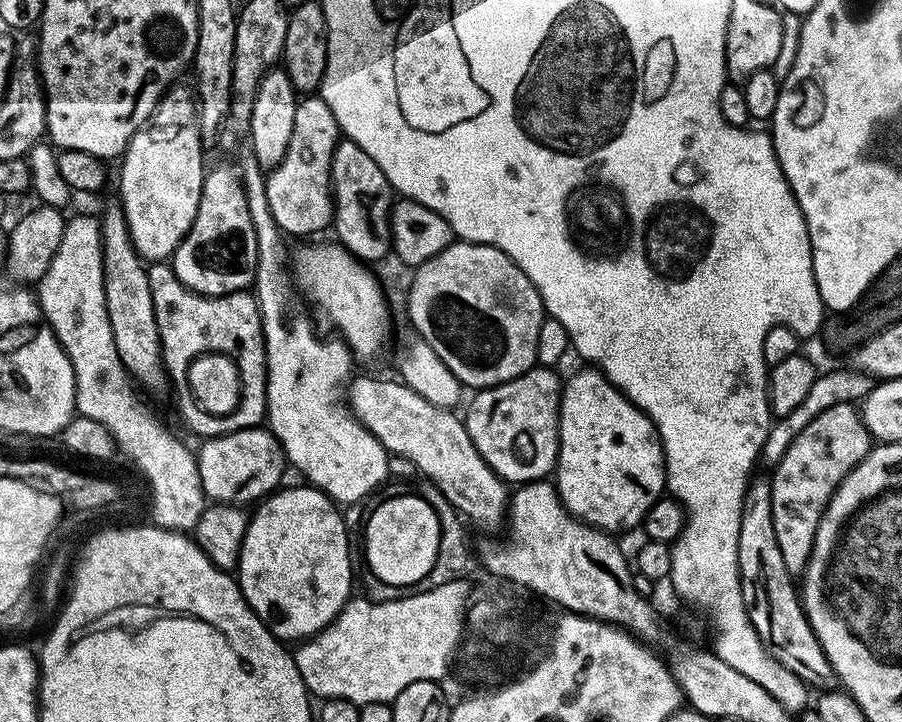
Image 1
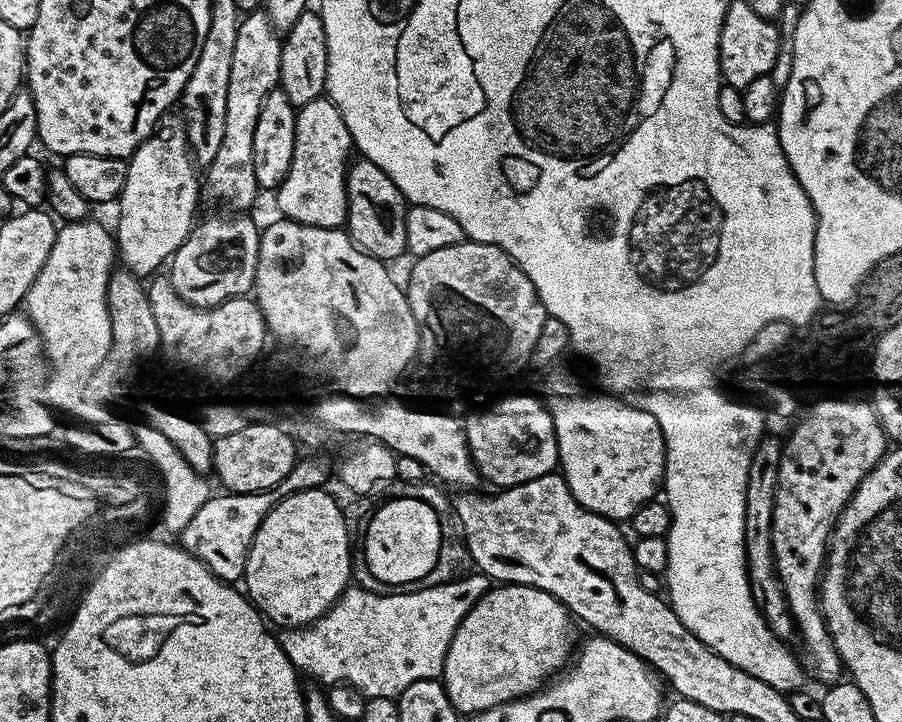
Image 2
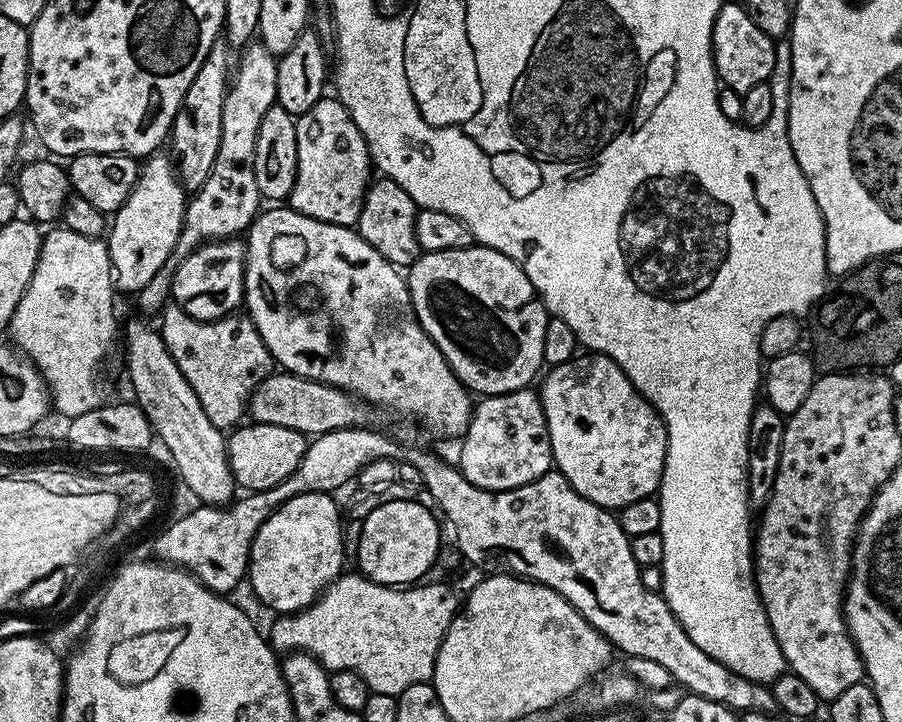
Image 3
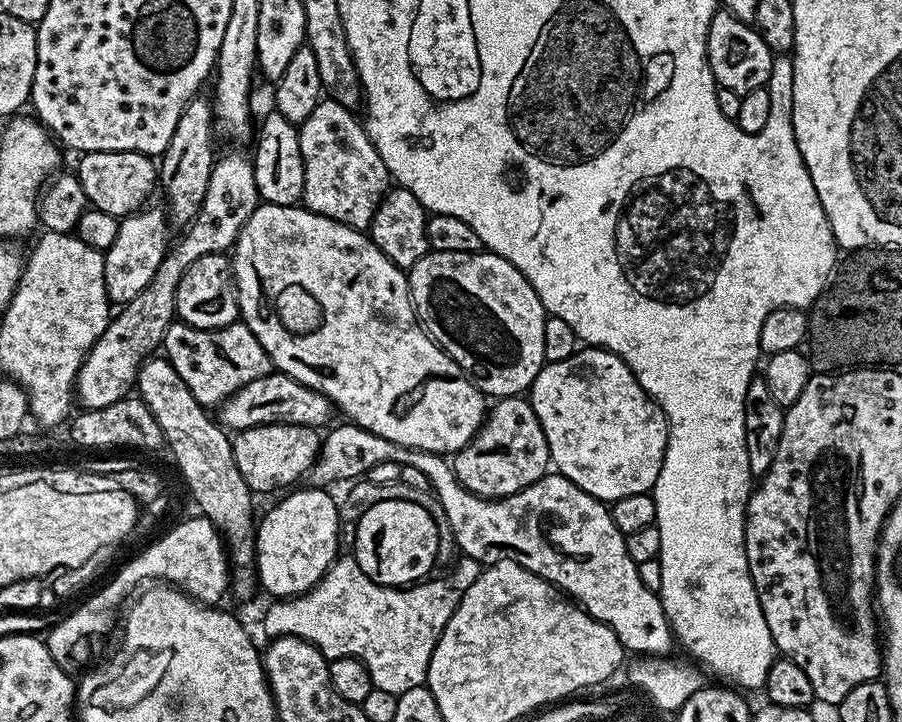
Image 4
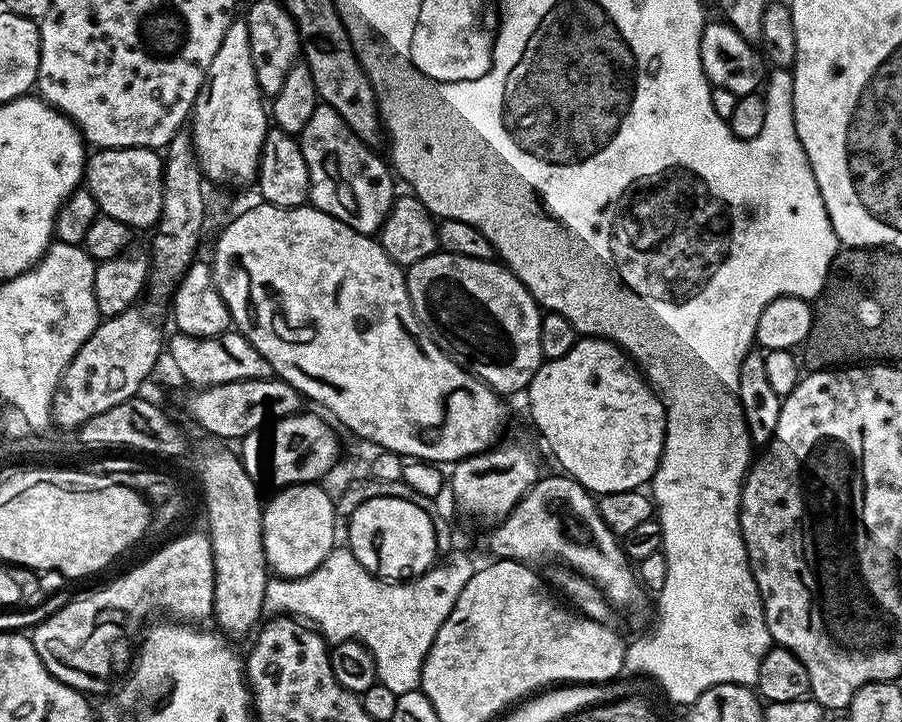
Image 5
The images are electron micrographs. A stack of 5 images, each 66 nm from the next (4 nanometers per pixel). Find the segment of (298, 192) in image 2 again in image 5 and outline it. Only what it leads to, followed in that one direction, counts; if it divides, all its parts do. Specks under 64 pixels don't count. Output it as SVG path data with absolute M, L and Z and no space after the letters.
M323 102L317 103L314 114L310 114L310 122L306 122L304 129L298 133L298 139L302 158L306 158L306 166L310 174L308 195L311 207L346 222L346 226L358 230L363 236L379 233L381 226L384 225L384 219L392 208L394 199L394 191L392 192L394 176L389 165L385 161L384 165L372 153L375 151L352 133L350 126L338 114L338 110L334 110L330 105Z

